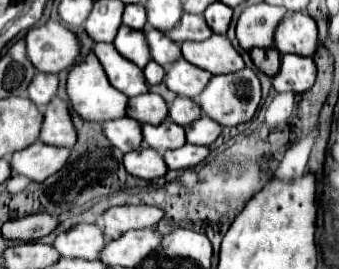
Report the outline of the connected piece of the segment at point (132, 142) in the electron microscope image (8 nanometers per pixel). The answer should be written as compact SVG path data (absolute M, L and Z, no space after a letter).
M124 116L124 118L116 118L116 120L102 122L102 126L104 126L104 132L108 134L108 140L118 150L122 150L124 154L142 148L142 142L144 142L142 124L136 122L134 118Z

